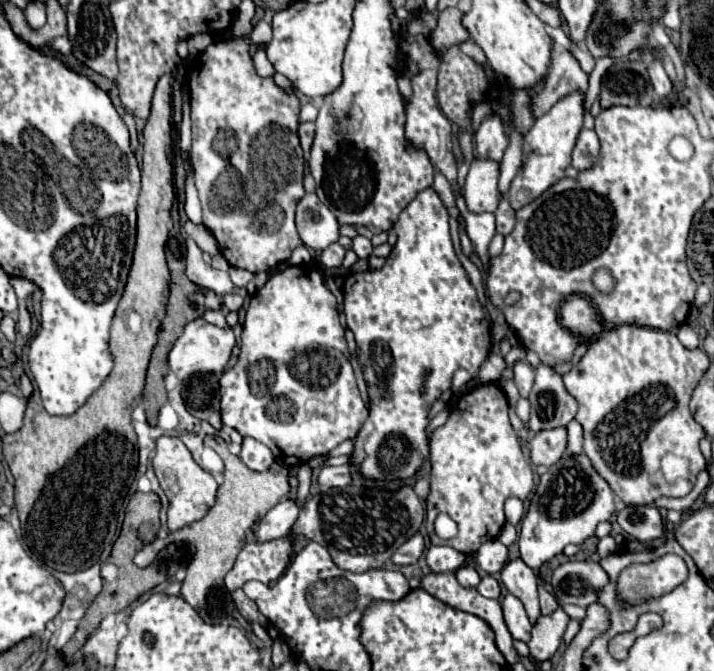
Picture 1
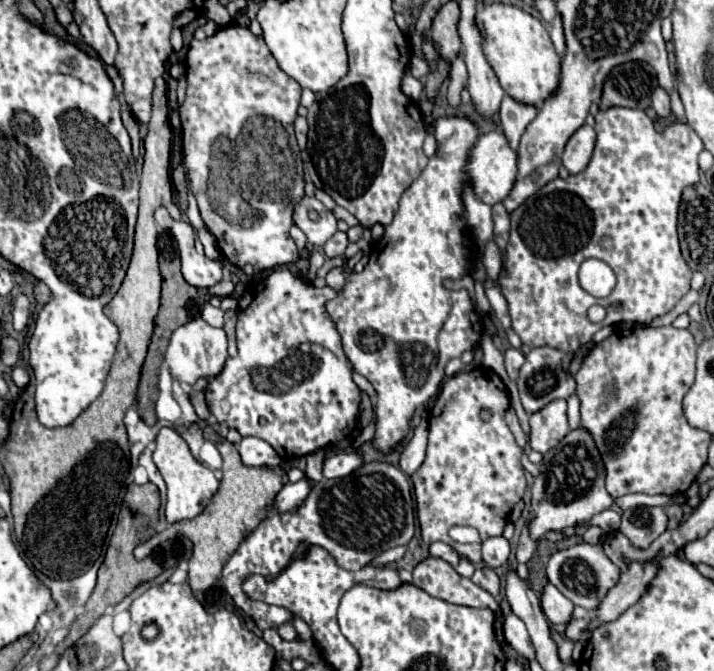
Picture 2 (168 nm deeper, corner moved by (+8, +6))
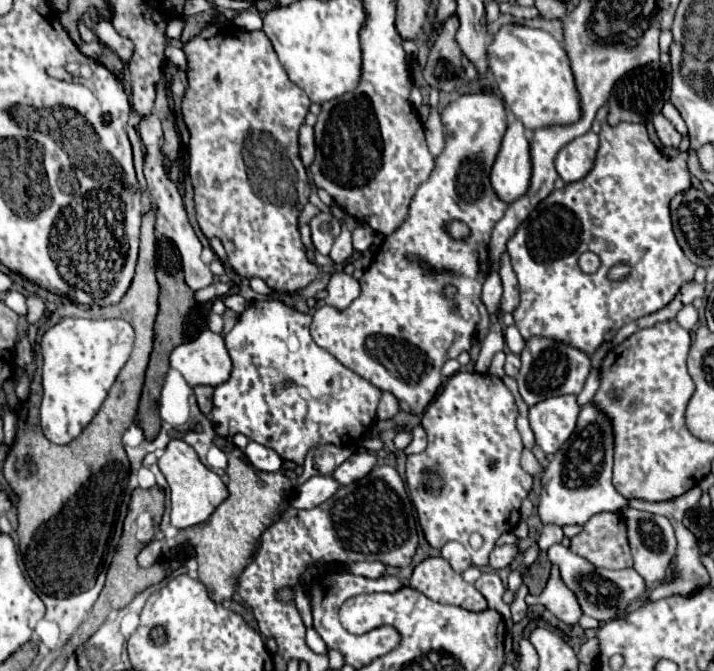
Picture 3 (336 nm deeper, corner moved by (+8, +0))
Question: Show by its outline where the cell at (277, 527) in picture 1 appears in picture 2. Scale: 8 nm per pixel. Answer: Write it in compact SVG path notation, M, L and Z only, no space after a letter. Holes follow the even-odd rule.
M302 479L298 483L286 483L280 489L280 493L276 495L274 509L278 513L286 513L286 511L296 509L306 499L306 495L310 493L310 487L312 487L312 481L310 479Z

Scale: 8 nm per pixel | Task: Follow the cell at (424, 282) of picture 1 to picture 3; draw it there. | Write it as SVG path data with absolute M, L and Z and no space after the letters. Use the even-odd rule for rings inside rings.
M482 89L478 93L460 95L442 111L446 147L436 157L436 167L426 183L422 183L412 199L408 219L384 241L384 249L374 257L372 265L364 271L360 279L362 295L346 309L338 311L334 307L320 307L314 313L310 333L316 345L330 351L336 359L340 359L346 367L370 379L372 385L382 391L390 391L398 397L400 409L408 413L424 413L430 401L436 397L436 391L442 385L442 365L444 361L458 357L462 351L470 349L472 333L476 323L480 321L478 305L482 283L488 275L488 239L492 235L492 227L502 219L506 211L506 203L496 197L490 185L490 169L500 151L500 139L508 127L506 107L500 97L496 97L490 89ZM444 215L456 215L470 227L470 237L466 241L454 241L444 233ZM408 253L414 253L426 259L436 269L452 269L458 273L458 281L444 281L444 277L434 277L426 273L424 267L416 267L406 259ZM454 285L456 295L446 297L444 287Z

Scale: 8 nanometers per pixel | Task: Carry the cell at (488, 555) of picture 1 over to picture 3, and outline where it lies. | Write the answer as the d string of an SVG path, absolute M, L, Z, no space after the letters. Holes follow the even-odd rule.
M502 545L502 547L494 547L492 555L490 555L490 565L494 569L502 569L508 567L516 557L518 557L518 545Z

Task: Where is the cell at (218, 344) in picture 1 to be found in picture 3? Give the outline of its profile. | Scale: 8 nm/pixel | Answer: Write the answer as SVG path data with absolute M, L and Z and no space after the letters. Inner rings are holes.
M210 329L202 331L194 341L176 347L170 355L170 365L184 375L190 387L218 387L228 381L232 371L232 361L222 335L216 335Z

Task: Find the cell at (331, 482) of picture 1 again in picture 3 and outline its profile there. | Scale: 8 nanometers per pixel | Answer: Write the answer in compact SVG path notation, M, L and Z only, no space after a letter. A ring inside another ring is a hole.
M358 451L358 453L350 455L340 467L336 467L332 477L340 485L348 485L348 483L354 483L356 479L362 479L364 475L368 475L368 471L372 471L376 463L378 463L378 459L374 453Z

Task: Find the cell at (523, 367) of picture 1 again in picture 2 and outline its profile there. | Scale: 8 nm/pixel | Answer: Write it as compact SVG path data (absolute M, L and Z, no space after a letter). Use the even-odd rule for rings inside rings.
M510 347L510 349L504 353L504 365L506 365L508 377L510 377L512 381L516 381L522 363L524 363L524 355L522 355L520 349L512 349L512 347Z

